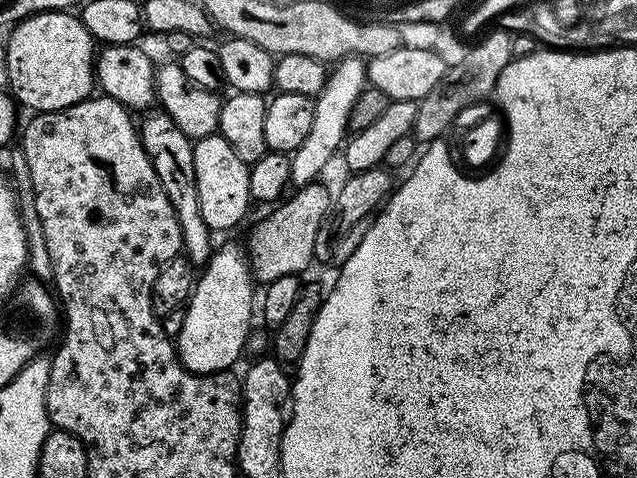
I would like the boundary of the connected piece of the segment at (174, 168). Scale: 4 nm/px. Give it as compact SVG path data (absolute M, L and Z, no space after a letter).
M152 109L145 115L148 116L138 123L142 149L146 149L150 165L154 165L154 173L158 173L162 189L170 205L174 205L174 213L178 217L178 225L182 231L183 254L189 263L203 265L213 253L214 233L206 225L206 221L202 221L202 205L198 205L198 177L194 173L193 140L188 139L186 133L182 133L182 129L174 125L174 121L170 121L164 110Z

